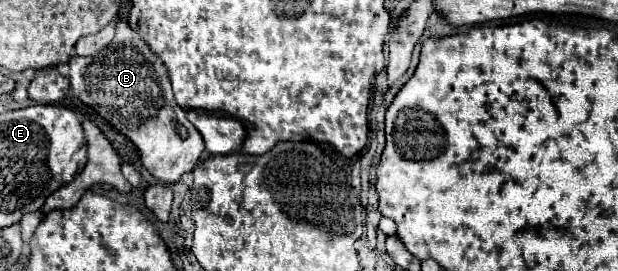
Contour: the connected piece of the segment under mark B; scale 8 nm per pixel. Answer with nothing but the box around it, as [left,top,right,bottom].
[70,19,204,183]

